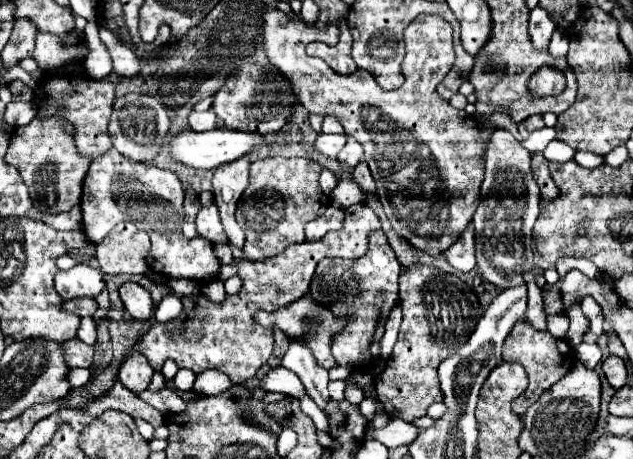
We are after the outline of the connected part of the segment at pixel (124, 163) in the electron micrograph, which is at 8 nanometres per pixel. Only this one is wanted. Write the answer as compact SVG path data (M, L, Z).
M111 149L93 161L85 175L81 197L83 231L97 245L117 223L133 221L151 237L151 251L147 255L149 269L169 279L185 277L211 281L217 277L221 263L213 253L211 241L205 241L203 237L187 239L183 235L183 199L185 191L175 173L145 163L133 163Z

